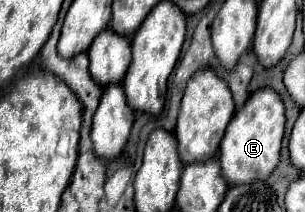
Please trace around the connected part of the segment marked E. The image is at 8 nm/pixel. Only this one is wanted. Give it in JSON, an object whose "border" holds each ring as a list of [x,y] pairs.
{"border":[[[270,87],[252,93],[250,99],[246,101],[246,105],[234,113],[234,119],[230,121],[226,135],[220,143],[218,159],[222,165],[224,179],[230,185],[266,181],[280,161],[284,125],[286,125],[284,103],[278,97],[278,93]]]}

